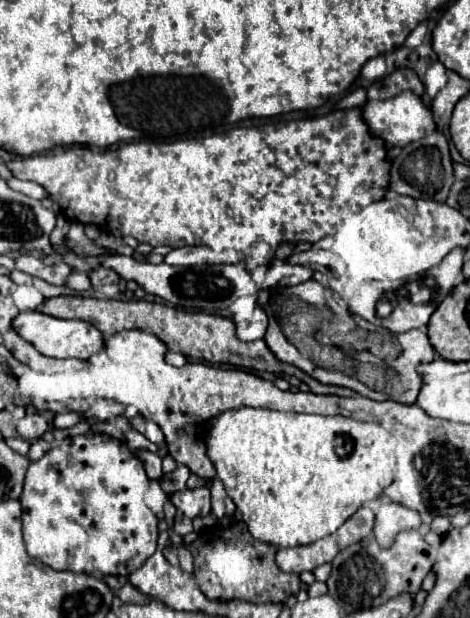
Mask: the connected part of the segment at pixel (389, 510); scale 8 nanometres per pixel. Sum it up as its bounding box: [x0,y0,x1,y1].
[373,501,421,549]

